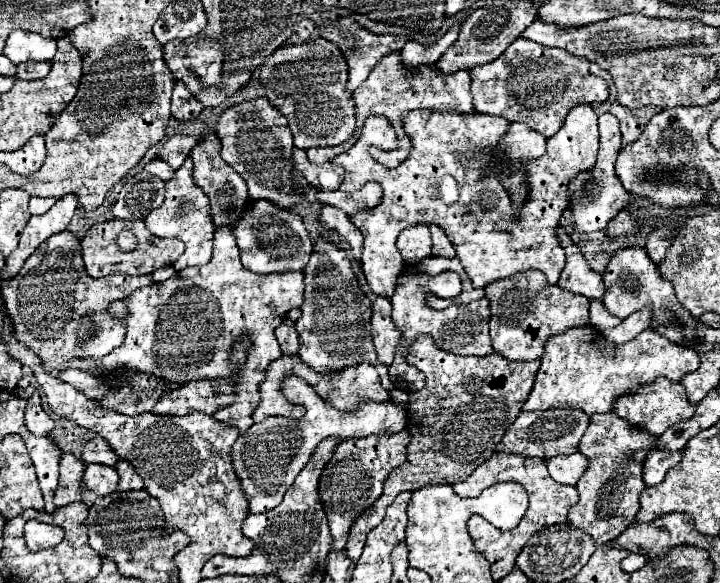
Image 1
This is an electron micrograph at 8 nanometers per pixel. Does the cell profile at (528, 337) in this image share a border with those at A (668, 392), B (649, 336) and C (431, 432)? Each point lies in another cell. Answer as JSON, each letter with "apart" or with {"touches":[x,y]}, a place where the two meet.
{"A":"apart","B":{"touches":[561,332]},"C":{"touches":[515,360]}}

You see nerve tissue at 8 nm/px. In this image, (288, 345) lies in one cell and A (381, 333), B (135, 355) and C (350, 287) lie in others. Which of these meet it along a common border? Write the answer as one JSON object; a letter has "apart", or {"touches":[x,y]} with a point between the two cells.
{"A":"apart","B":{"touches":[276,339]},"C":{"touches":[298,338]}}

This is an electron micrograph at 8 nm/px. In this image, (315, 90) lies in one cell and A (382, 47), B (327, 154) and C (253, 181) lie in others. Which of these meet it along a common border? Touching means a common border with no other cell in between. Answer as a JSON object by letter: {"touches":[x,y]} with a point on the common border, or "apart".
{"A":{"touches":[345,61]},"B":{"touches":[332,146]},"C":{"touches":[284,116]}}

